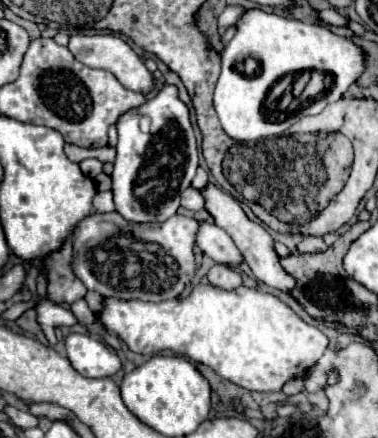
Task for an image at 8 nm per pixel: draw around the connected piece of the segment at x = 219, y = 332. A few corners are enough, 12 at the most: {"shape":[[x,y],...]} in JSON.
{"shape":[[198,284],[158,304],[106,298],[132,352],[172,350],[280,392],[328,338],[280,298]]}

